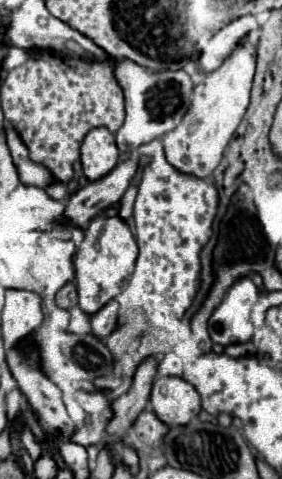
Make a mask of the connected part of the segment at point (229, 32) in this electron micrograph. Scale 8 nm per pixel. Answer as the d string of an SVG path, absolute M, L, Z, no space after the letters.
M240 16L236 20L232 20L230 24L226 24L220 32L216 32L210 40L210 44L204 48L204 52L198 58L198 70L200 72L210 72L216 70L222 60L230 54L230 48L248 32L256 30L256 18L254 16Z

